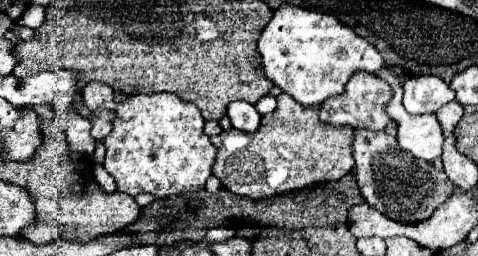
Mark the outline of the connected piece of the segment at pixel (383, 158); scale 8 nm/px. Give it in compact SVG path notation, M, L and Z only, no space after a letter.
M354 131L354 159L358 173L356 181L366 203L398 223L420 223L430 219L454 191L442 169L402 151L396 137L384 131Z

